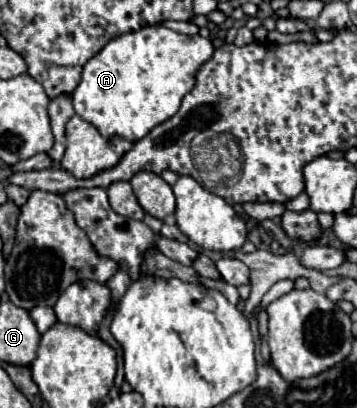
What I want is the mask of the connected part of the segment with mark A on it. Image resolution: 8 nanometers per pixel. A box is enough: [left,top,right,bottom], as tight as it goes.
[71,25,213,141]

